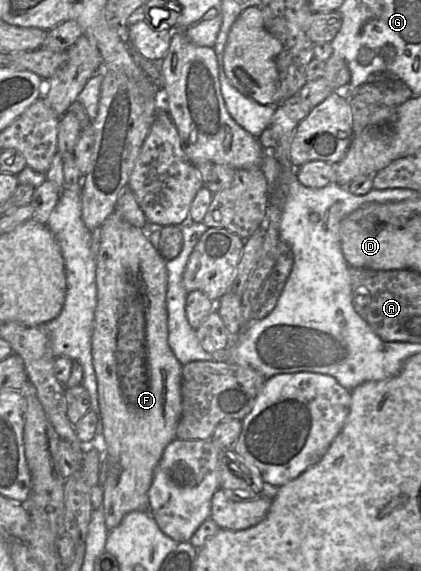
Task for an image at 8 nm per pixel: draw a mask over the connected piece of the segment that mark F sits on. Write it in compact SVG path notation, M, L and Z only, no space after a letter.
M114 212L104 221L101 246L96 258L97 304L94 314L92 333L92 360L98 386L98 401L103 423L103 437L106 444L103 462L100 464L99 484L103 488L103 506L105 524L108 531L117 527L124 516L131 511L149 508L148 491L152 483L155 467L160 461L165 447L176 439L176 429L182 412L181 380L183 365L177 360L168 344L168 314L166 307L167 269L166 260L149 241L142 228L124 221Z

